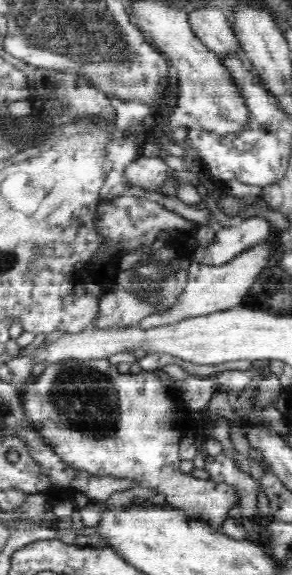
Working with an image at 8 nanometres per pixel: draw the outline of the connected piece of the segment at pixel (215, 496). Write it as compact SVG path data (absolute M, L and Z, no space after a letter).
M71 359L58 366L47 367L39 379L22 388L21 400L23 414L39 432L41 439L66 461L67 467L74 471L87 471L91 475L113 475L135 480L137 486L148 488L166 497L164 501L185 512L186 515L202 516L210 527L221 531L227 513L235 510L238 491L225 483L213 483L203 477L195 478L185 474L179 468L180 441L183 430L175 426L175 405L169 390L163 386L156 372L142 371L137 375L121 375L118 369L109 363L109 359L89 359L78 361Z

